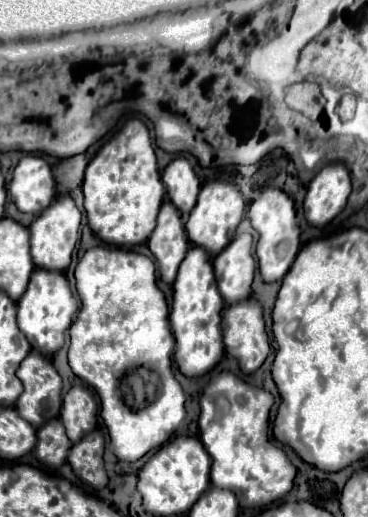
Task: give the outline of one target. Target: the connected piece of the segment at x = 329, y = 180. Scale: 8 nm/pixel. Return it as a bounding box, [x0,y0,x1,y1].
[305,162,351,226]

